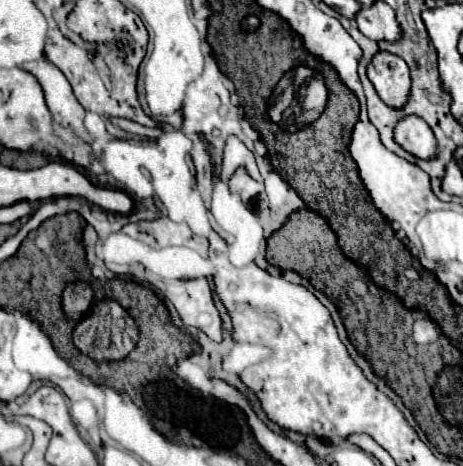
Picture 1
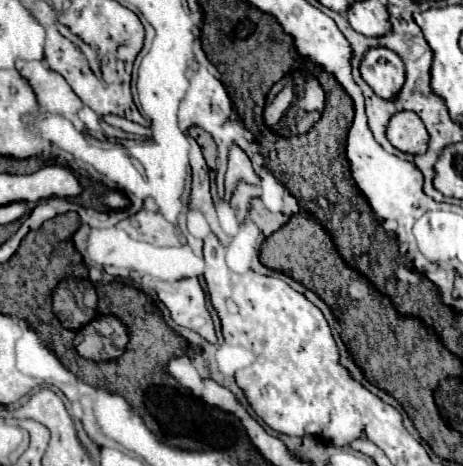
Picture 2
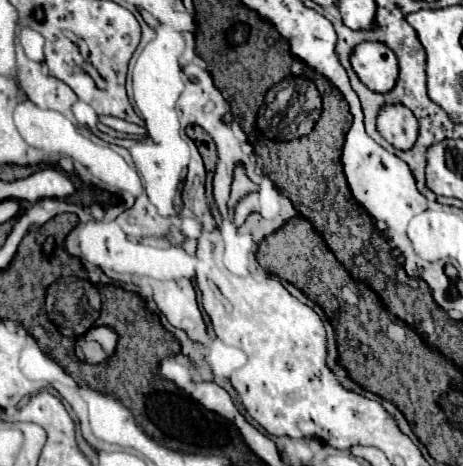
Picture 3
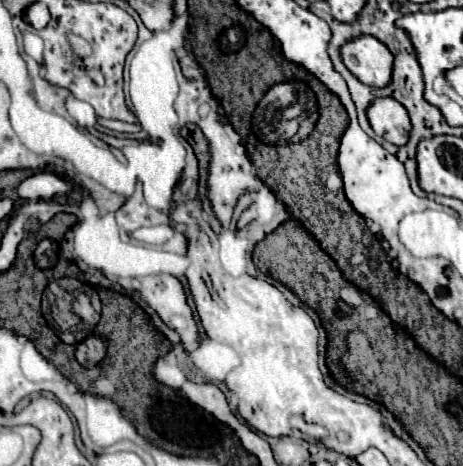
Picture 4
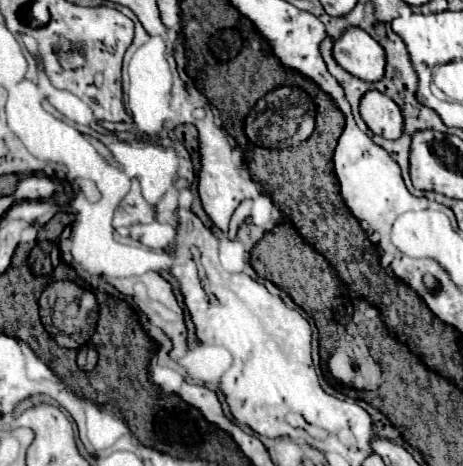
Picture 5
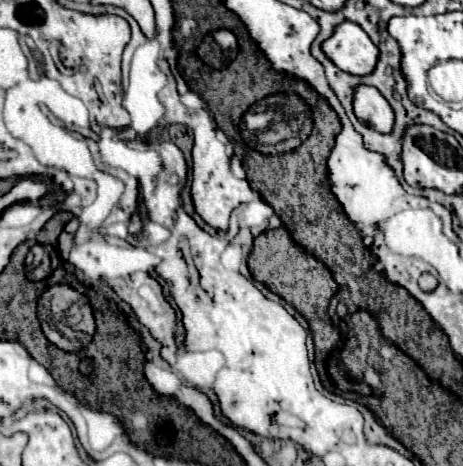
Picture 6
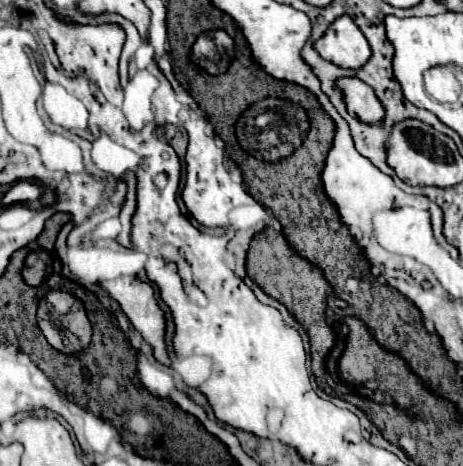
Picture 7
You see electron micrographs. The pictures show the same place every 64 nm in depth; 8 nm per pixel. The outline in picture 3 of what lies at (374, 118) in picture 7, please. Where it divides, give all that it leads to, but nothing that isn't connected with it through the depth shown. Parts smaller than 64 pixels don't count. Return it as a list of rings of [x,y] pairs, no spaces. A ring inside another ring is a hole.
[[[384,104],[376,116],[376,130],[394,148],[410,150],[418,136],[418,122],[402,104]]]

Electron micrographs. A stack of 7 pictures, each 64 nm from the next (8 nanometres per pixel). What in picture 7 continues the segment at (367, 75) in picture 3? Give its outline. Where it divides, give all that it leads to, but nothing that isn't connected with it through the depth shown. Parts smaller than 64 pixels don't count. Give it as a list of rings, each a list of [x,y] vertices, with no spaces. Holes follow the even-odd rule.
[[[350,16],[336,18],[320,40],[314,42],[316,52],[342,68],[360,68],[372,56],[372,50]]]

